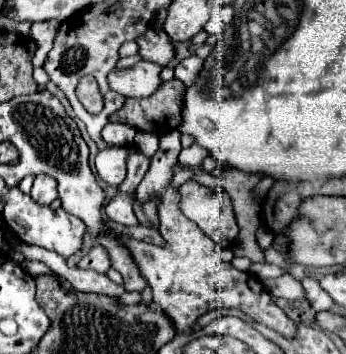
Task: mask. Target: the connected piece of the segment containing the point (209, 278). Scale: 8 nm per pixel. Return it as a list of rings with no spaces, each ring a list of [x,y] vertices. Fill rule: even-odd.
[[[170,130],[160,136],[160,148],[152,156],[152,166],[146,174],[146,178],[138,185],[136,199],[141,204],[148,200],[160,198],[160,236],[164,238],[164,246],[148,246],[144,242],[132,242],[130,240],[130,252],[134,260],[138,262],[142,276],[148,280],[148,286],[154,292],[154,304],[158,304],[162,310],[166,310],[166,316],[174,322],[176,330],[190,334],[192,324],[200,318],[200,314],[206,314],[208,310],[226,306],[226,308],[240,308],[242,312],[256,318],[256,322],[262,322],[286,338],[292,338],[296,334],[294,322],[284,314],[282,308],[278,308],[270,292],[264,284],[260,284],[258,278],[250,276],[248,272],[236,270],[232,264],[224,264],[214,248],[214,242],[204,236],[194,222],[190,222],[180,210],[178,210],[178,190],[170,188],[172,180],[172,166],[178,162],[180,154],[180,132]],[[246,298],[246,304],[240,304],[240,300]]]

